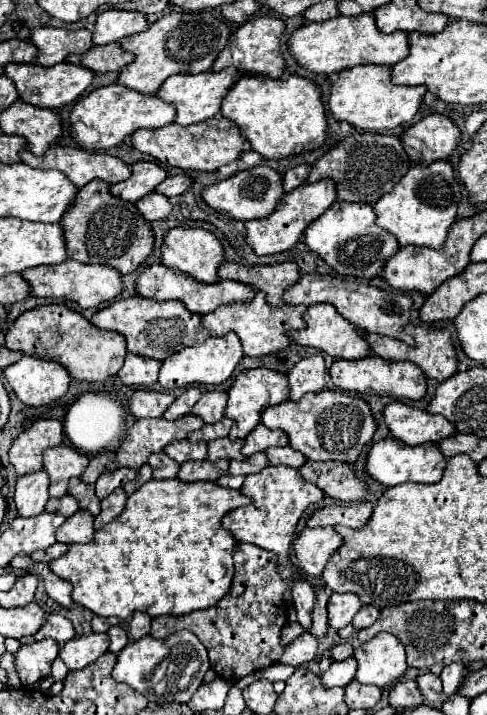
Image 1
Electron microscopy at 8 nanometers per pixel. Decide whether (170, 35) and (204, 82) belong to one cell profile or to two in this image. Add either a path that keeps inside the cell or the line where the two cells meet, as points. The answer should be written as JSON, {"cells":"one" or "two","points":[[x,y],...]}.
{"cells":"two","points":[[156,95],[165,79],[173,75],[179,73],[199,74],[212,70]]}

